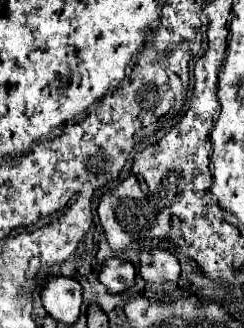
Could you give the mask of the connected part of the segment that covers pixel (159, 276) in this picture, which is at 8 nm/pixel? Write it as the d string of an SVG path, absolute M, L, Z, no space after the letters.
M148 248L140 252L140 274L150 288L156 288L166 282L176 282L180 278L180 264L170 252Z

